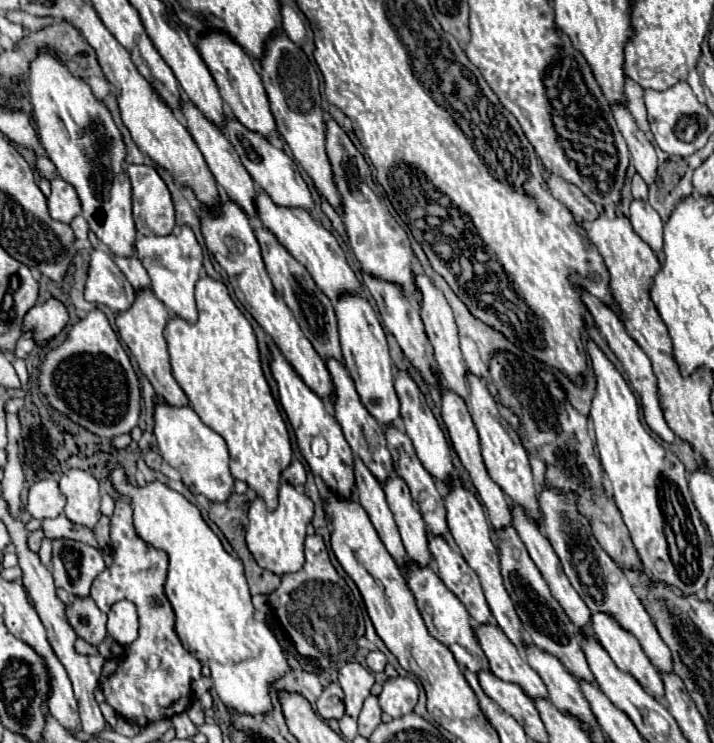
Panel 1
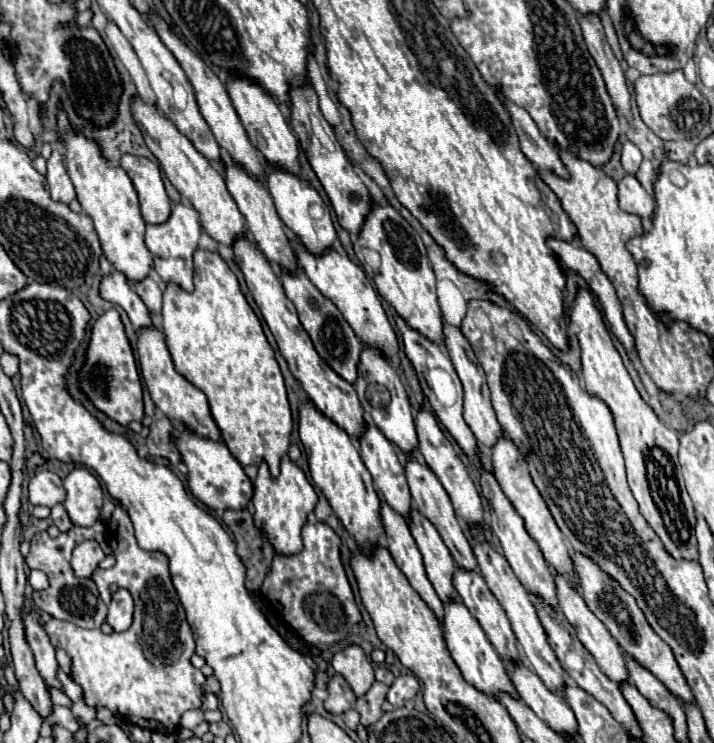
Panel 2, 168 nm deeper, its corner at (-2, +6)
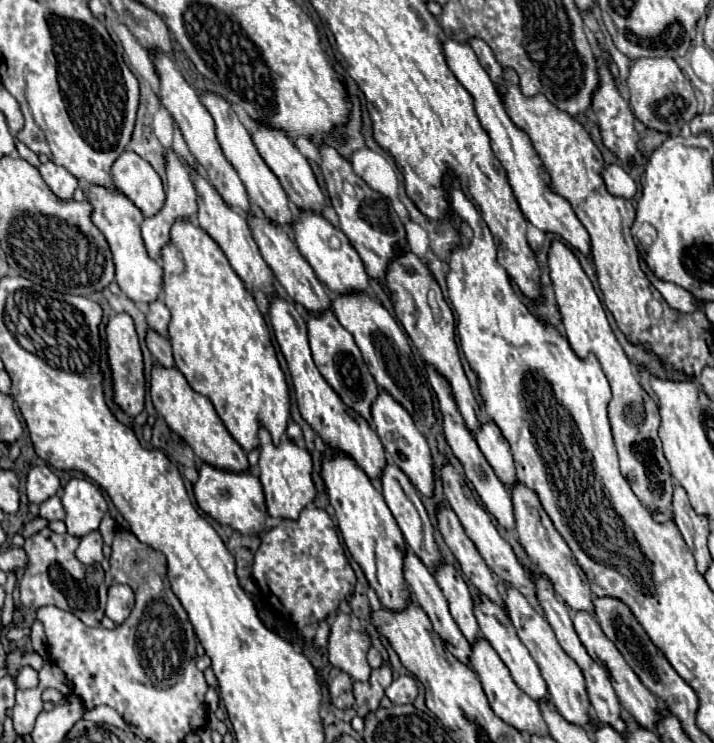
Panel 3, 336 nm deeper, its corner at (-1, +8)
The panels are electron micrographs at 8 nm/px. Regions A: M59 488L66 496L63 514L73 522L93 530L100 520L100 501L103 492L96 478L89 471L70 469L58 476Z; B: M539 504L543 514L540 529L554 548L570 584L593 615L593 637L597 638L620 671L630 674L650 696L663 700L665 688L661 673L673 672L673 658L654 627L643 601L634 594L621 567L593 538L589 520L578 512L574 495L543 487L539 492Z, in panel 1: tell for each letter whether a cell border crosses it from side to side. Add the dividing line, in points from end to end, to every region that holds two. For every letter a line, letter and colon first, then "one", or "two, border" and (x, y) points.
A: one
B: two, border (593, 615), (599, 611), (607, 613), (637, 641), (647, 659), (660, 673)

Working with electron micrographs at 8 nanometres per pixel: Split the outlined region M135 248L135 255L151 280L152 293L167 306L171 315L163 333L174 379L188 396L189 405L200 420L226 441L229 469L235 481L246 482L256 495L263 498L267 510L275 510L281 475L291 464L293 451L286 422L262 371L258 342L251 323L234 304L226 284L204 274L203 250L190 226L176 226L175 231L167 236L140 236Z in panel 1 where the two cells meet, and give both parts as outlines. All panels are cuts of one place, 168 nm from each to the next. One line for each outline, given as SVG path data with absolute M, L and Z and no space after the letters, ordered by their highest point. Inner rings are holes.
M176 226L167 236L140 236L136 242L136 257L142 262L151 280L151 291L162 301L170 315L181 316L190 324L198 320L195 302L196 283L204 274L203 250L190 226Z
M201 275L195 287L195 302L198 312L195 324L190 324L181 316L171 315L164 328L172 375L188 396L189 405L200 420L226 441L230 456L229 469L235 481L246 482L256 495L263 498L267 510L275 510L278 507L281 475L291 464L293 451L286 422L262 371L256 334L246 316L234 304L226 284L221 281Z

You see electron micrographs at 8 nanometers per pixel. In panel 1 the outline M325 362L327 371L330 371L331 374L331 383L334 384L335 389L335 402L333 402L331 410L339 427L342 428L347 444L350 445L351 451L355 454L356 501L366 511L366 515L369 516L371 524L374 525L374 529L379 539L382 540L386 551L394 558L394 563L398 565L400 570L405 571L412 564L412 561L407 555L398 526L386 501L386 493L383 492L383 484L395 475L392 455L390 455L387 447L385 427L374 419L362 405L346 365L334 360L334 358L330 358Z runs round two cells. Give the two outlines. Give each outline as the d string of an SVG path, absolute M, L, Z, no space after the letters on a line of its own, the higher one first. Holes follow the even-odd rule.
M330 358L330 360L325 362L327 371L330 371L331 374L331 383L334 384L335 389L335 402L333 402L331 407L332 413L335 415L339 427L342 428L347 444L350 445L355 457L362 460L362 463L370 470L374 479L378 480L380 485L383 485L390 480L390 477L395 475L392 455L390 455L387 447L385 427L378 420L374 419L362 405L346 365L343 362L334 360L334 358Z
M355 457L354 472L356 501L366 511L366 515L369 516L386 551L394 558L394 563L398 565L400 570L405 571L412 564L412 561L407 555L398 526L386 501L383 485L374 479L370 470L358 457Z

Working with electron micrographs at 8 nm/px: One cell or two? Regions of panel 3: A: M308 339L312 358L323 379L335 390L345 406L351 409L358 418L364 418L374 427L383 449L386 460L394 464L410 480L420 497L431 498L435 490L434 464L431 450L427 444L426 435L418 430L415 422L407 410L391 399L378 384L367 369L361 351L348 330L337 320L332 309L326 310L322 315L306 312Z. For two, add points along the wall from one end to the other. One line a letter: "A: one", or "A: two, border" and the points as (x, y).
A: two, border (380, 389), (371, 406), (370, 414), (373, 425)

